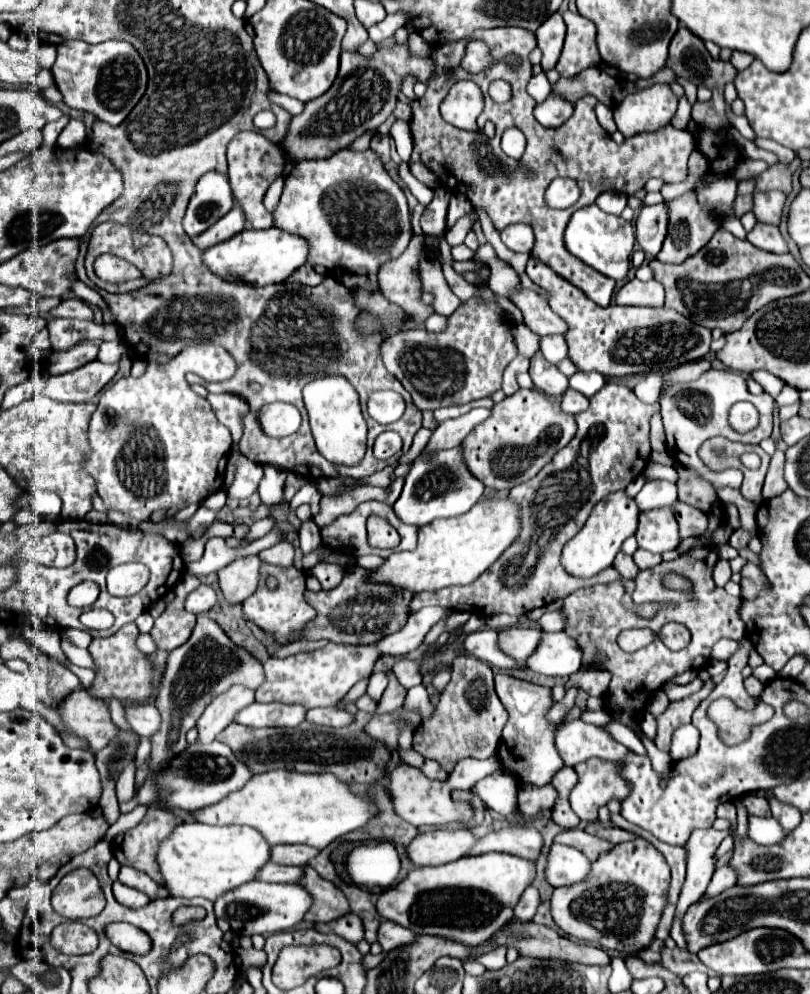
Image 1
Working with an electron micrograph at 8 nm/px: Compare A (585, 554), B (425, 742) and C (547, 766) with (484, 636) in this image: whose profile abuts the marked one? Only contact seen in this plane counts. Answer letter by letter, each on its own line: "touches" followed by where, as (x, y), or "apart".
A: apart
B: touches (482, 661)
C: touches (504, 671)

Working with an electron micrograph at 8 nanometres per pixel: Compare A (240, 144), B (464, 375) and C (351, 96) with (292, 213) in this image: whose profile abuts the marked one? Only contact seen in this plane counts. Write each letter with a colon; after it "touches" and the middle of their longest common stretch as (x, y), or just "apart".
A: touches (272, 219)
B: touches (395, 332)
C: touches (321, 158)

